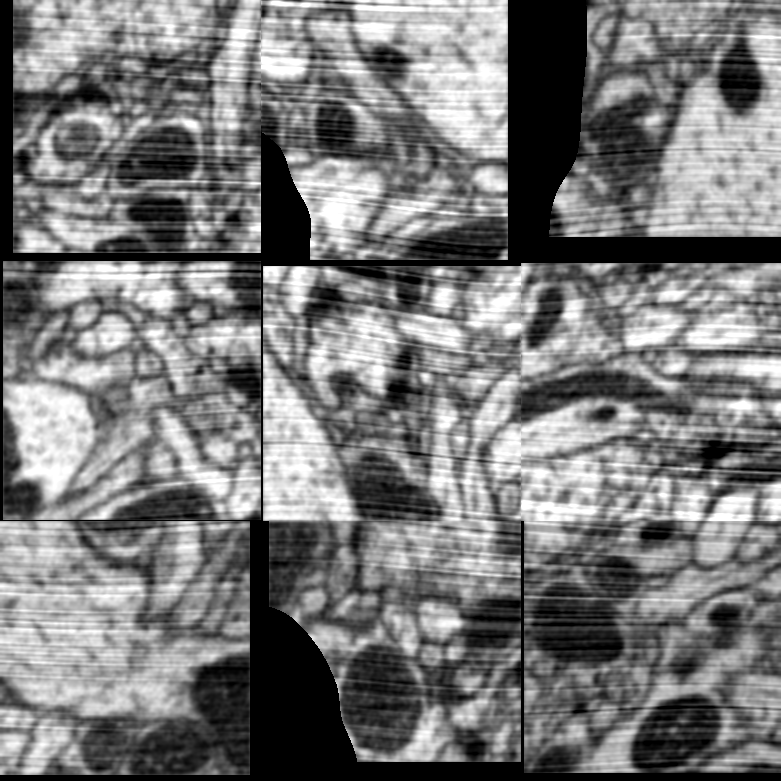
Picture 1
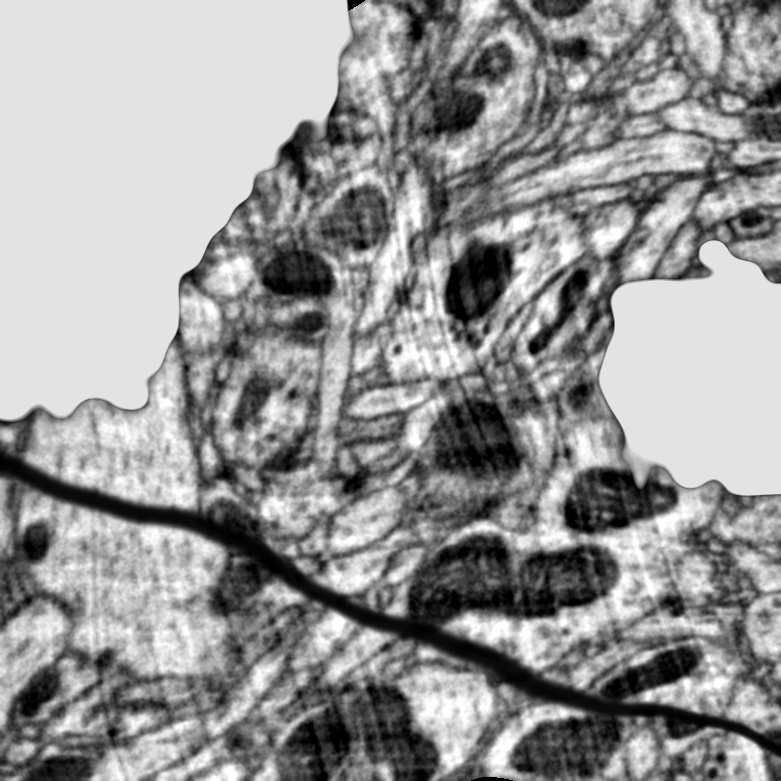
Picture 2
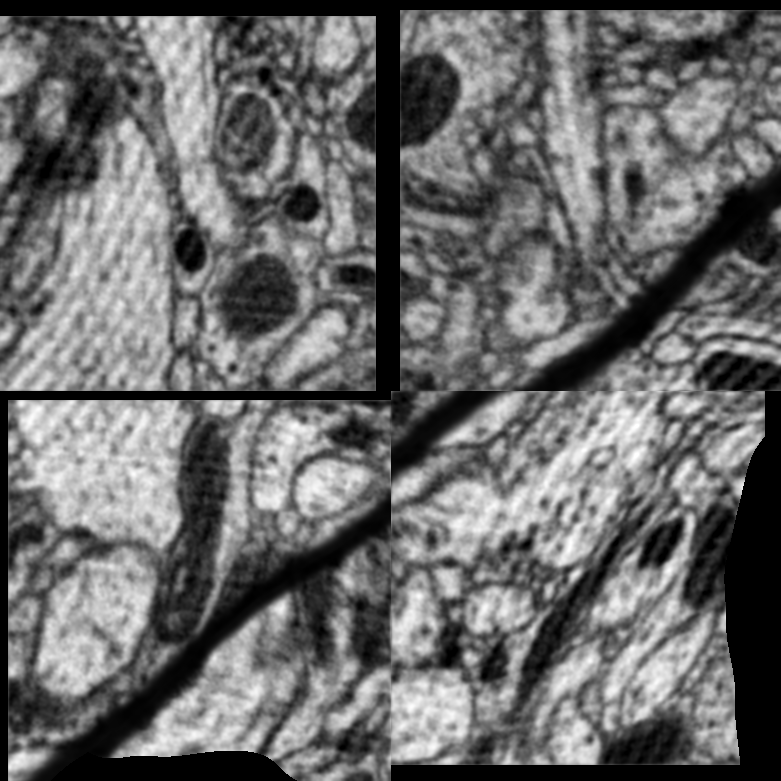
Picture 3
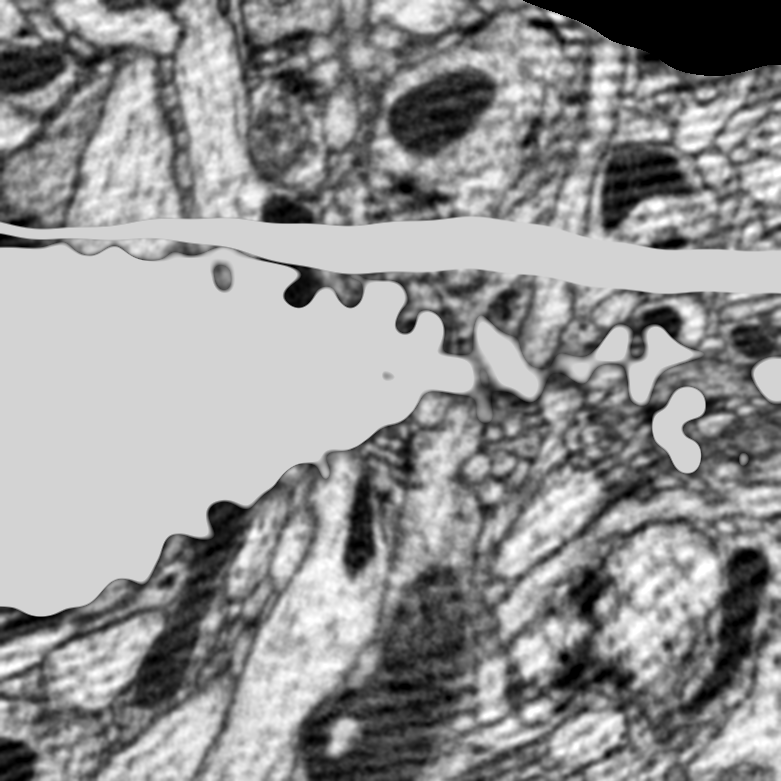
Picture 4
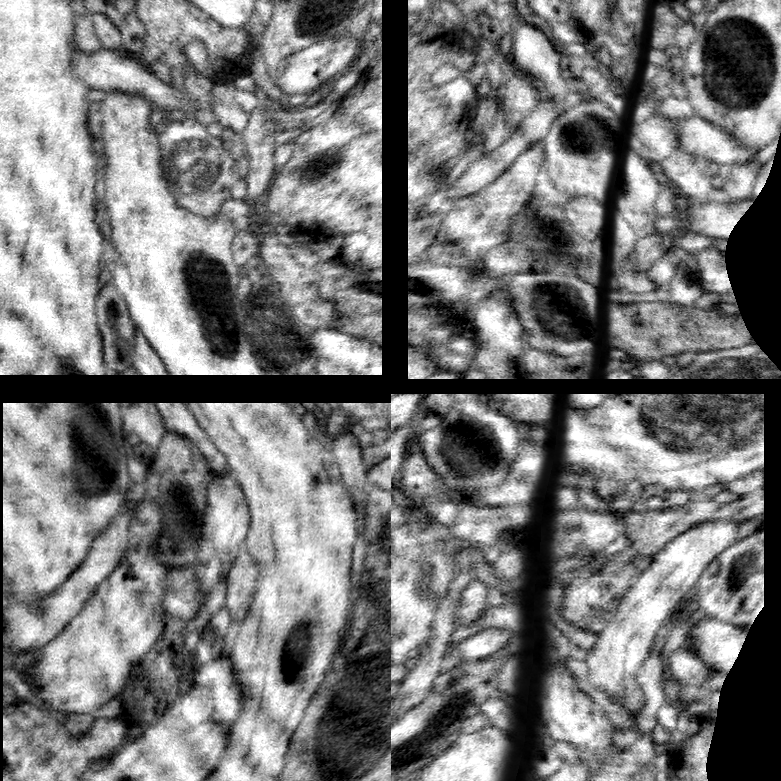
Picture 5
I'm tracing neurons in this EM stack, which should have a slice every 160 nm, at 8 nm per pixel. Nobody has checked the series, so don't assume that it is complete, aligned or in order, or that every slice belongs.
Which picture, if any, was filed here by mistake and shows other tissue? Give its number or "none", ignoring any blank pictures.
none

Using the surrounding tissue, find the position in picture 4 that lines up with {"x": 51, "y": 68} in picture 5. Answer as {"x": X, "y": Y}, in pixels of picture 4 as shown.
{"x": 153, "y": 39}

